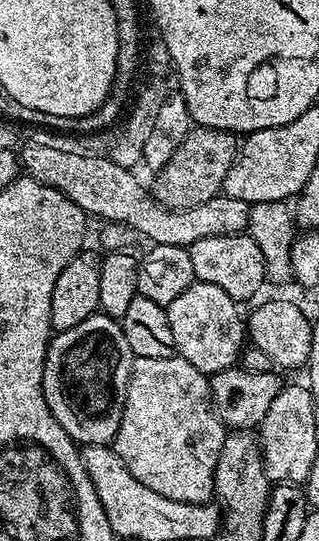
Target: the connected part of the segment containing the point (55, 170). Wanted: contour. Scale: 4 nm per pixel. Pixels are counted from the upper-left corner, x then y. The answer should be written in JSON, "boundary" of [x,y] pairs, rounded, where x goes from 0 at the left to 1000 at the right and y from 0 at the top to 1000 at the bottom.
{"boundary":[[[160,246],[125,248],[69,270],[60,272],[56,290],[85,327],[194,355],[292,405],[326,403],[313,407],[329,412],[373,410],[376,416],[398,418],[404,427],[426,431],[429,425],[433,431],[455,433],[467,449],[586,458],[621,444],[646,444],[646,436],[734,436],[774,427],[784,379],[759,370],[734,370],[734,362],[708,362],[693,355],[608,384],[527,388],[492,375],[467,346],[448,344],[414,323],[420,320],[411,312],[376,309],[317,290],[238,285],[204,261],[185,261]]]}

